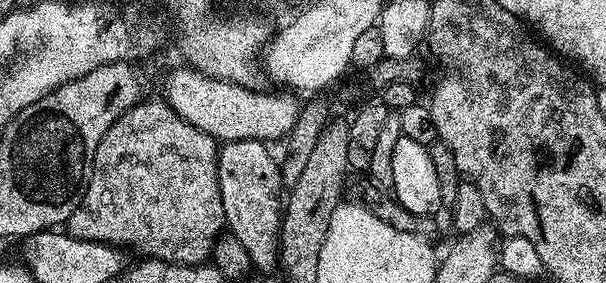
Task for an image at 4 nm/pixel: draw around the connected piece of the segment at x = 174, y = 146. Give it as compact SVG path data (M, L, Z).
M143 100L124 111L112 128L104 132L96 148L100 158L94 158L90 182L76 212L72 212L68 233L74 238L109 242L111 246L135 246L150 260L196 266L213 255L214 241L226 226L218 179L220 143L208 132L184 120L165 100L150 101Z

